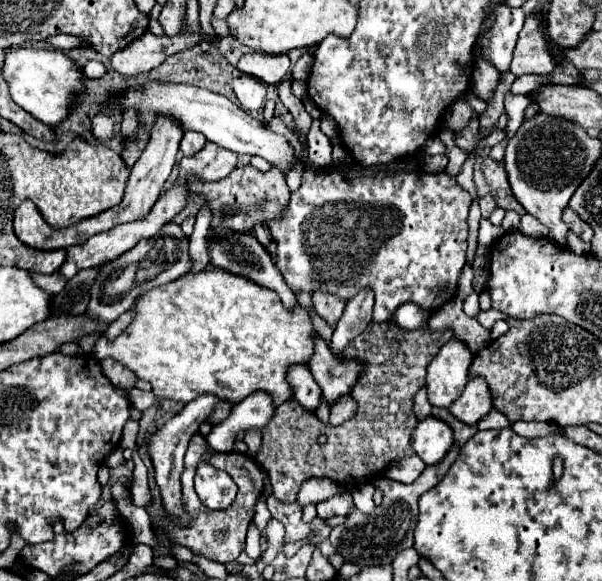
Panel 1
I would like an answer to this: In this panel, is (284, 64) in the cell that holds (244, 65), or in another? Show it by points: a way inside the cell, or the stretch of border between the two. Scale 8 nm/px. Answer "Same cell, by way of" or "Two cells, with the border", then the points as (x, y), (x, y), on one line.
Same cell, by way of (265, 67)

